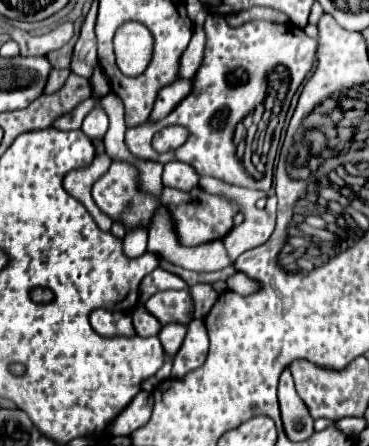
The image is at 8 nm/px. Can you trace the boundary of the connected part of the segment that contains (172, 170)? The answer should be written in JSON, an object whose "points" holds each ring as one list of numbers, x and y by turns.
{"points":[[168,162,164,166,164,174,162,174,162,184,164,186,170,186,170,188,180,188,180,190,188,190,188,188,194,188,198,186,198,172,190,166,190,164,184,164,184,162]]}

